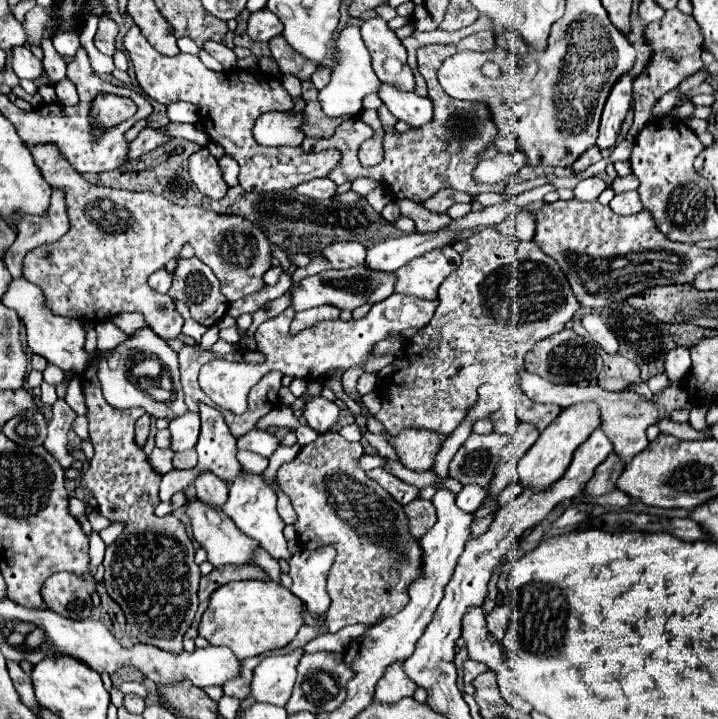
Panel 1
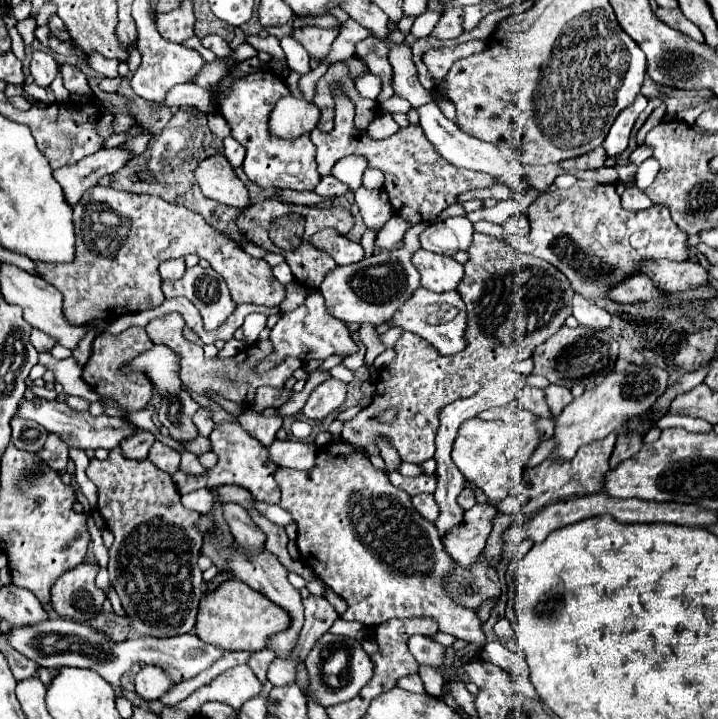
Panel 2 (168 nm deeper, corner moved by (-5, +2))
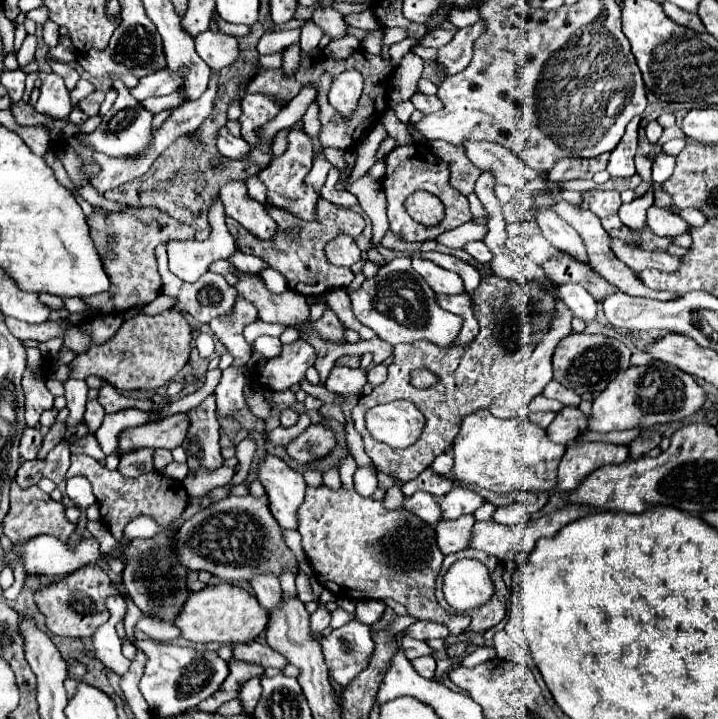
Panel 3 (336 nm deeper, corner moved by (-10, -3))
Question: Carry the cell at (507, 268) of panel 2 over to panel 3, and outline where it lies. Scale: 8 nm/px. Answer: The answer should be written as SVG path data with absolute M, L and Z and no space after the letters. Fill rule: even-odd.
M487 276L487 280L481 278L481 284L477 290L473 290L471 304L473 312L479 320L479 334L477 338L465 346L465 348L439 348L429 344L427 340L417 340L415 344L397 344L395 354L393 354L393 364L389 366L389 376L381 386L375 386L371 394L361 396L359 404L351 410L353 414L353 426L355 430L363 436L365 442L365 452L371 458L371 462L377 466L377 470L391 474L397 480L413 480L417 478L431 462L443 454L447 448L451 448L459 426L461 418L475 412L475 410L488 410L493 414L493 410L511 410L518 417L521 406L515 408L501 408L501 406L491 406L493 400L493 380L495 384L501 386L501 390L515 390L517 398L521 400L523 376L527 368L527 360L543 338L543 332L551 326L551 320L559 316L555 304L559 300L559 286L547 278L547 288L541 288L543 284L515 284L511 280L503 280L501 276ZM417 368L427 368L435 372L439 382L429 388L415 388L411 384L411 372ZM389 400L409 400L417 404L419 410L425 414L425 428L419 436L419 440L411 448L403 450L393 450L383 442L377 442L371 438L371 434L365 428L365 412L377 404L387 404Z

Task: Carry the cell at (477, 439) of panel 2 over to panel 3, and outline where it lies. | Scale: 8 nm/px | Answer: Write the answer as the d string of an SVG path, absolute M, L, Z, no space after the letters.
M477 410L463 418L453 442L453 474L457 480L477 484L491 492L551 490L555 486L555 468L563 452L565 446L547 440L545 430L529 420L501 420L487 410Z

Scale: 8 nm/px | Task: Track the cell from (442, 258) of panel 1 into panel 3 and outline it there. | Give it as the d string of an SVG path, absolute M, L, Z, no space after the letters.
M413 258L413 268L415 272L419 272L425 282L433 288L433 292L437 294L463 294L463 280L459 274L449 272L441 266L437 266L431 260L423 260L423 258Z

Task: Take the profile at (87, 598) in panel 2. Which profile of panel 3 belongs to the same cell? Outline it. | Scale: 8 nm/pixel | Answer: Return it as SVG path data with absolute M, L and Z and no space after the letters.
M99 566L79 568L79 572L69 574L65 580L51 584L35 594L35 602L43 616L47 618L47 628L57 636L93 636L95 630L109 620L109 612L105 608L105 598L117 594L111 586L107 572Z

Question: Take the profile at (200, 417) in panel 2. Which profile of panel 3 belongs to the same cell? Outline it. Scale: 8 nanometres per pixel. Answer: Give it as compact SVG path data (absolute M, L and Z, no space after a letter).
M227 368L221 376L219 386L215 388L217 398L217 416L233 416L237 410L247 406L243 388L247 384L247 374L243 368Z

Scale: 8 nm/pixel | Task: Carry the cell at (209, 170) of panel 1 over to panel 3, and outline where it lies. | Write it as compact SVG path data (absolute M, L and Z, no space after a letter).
M229 180L227 184L223 184L219 198L225 206L225 214L235 218L257 238L269 240L275 234L275 222L269 218L267 208L247 194L245 180Z

